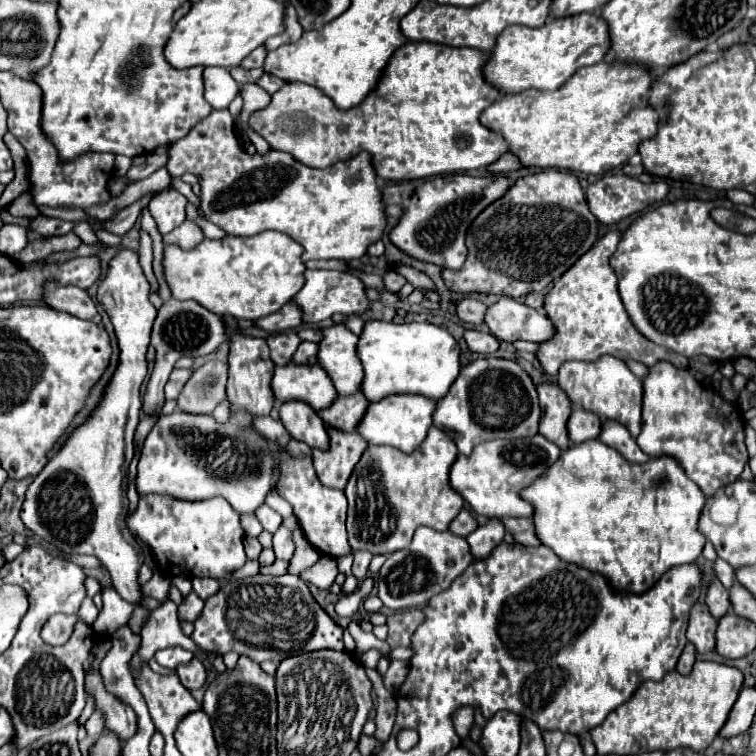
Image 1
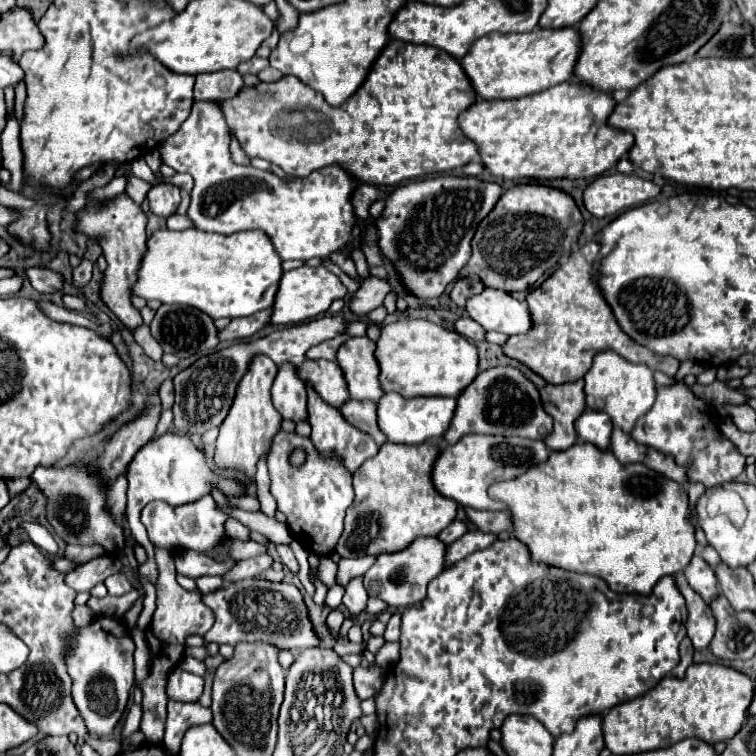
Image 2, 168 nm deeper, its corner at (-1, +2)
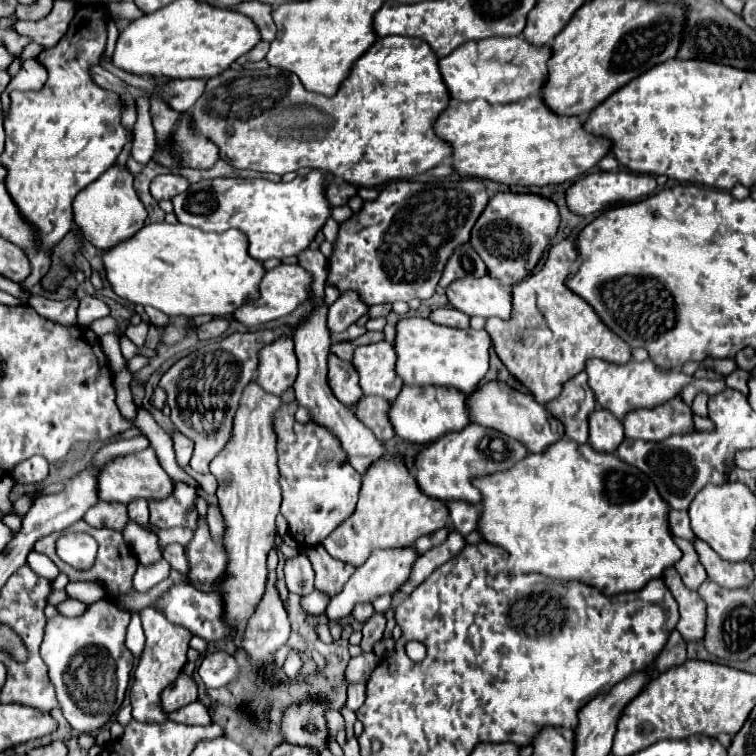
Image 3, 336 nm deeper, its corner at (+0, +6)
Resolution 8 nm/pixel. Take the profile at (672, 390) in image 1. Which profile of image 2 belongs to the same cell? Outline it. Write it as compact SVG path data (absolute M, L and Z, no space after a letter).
M682 380L656 388L656 402L652 410L636 422L632 436L638 444L656 448L662 454L672 456L676 464L684 464L684 468L688 468L688 480L692 484L700 482L706 488L732 482L746 466L746 456L740 454L740 450L718 430L714 406L710 406L704 398L698 398Z

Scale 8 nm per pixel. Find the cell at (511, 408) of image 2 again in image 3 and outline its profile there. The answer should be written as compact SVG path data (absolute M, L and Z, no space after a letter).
M489 382L475 394L471 394L471 422L483 424L487 428L495 428L507 436L513 436L521 444L527 446L529 452L541 452L549 444L563 438L565 428L559 420L555 420L541 404L535 404L531 394L517 392L503 382Z

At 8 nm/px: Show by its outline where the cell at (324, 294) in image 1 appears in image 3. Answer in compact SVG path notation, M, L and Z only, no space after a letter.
M281 264L273 270L269 270L263 278L261 278L261 284L259 284L259 296L253 298L253 300L245 300L243 306L239 306L235 312L233 312L233 318L247 326L247 328L253 328L253 326L261 326L261 324L267 324L271 320L277 320L281 316L287 316L289 312L293 312L299 304L305 304L309 298L311 298L311 290L309 290L309 284L311 284L311 274L303 268L299 268L299 264L293 264L293 266L287 266L287 264Z

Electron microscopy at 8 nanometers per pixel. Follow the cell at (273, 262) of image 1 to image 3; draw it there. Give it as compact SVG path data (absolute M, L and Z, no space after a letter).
M155 222L145 224L137 234L131 238L111 246L103 252L103 268L105 278L111 284L113 292L123 300L141 306L153 306L167 316L197 316L197 314L211 314L211 316L225 316L233 314L245 298L255 296L261 276L265 268L259 260L251 258L247 252L247 238L241 232L227 230L227 232L203 232L193 226L185 224L167 224Z

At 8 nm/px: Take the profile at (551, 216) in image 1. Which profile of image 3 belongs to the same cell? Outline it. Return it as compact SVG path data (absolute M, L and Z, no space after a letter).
M499 192L489 200L487 208L475 222L471 230L471 244L475 244L475 250L487 264L489 276L497 278L505 286L513 286L525 280L537 266L545 250L551 246L559 222L561 218L555 202L537 194Z

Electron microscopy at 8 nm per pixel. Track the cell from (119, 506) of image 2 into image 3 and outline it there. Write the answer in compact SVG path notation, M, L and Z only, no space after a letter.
M97 502L93 508L89 508L83 516L83 520L93 528L113 528L123 530L127 524L127 506L115 504L115 502Z

